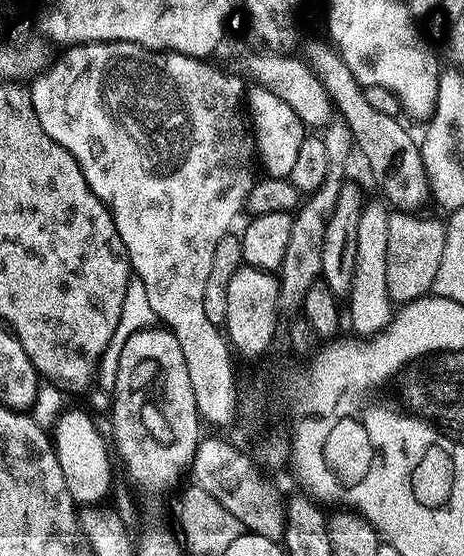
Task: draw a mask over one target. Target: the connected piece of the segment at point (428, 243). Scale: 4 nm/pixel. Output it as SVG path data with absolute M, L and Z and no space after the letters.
M392 211L390 212L390 223L388 224L388 234L387 234L387 242L386 242L386 287L388 288L388 297L390 298L393 303L407 303L409 301L417 301L420 297L427 297L429 294L432 293L432 284L434 283L434 275L438 275L438 267L442 263L442 247L444 246L444 231L446 228L445 222L435 221L432 217L420 217L424 215L417 215L415 212L412 211Z

